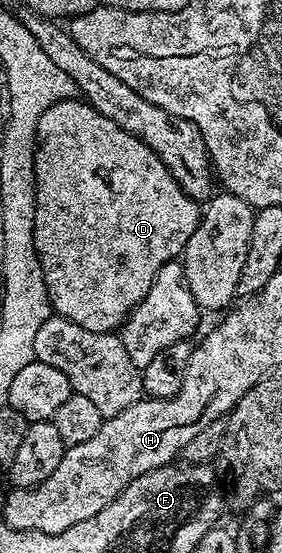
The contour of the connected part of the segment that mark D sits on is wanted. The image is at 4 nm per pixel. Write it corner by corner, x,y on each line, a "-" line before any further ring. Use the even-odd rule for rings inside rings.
79,97
62,99
41,115
37,146
35,148
35,248
41,261
43,280
47,286
47,296
51,298
54,314
81,325
81,329
90,331
114,332
122,328
131,310
149,293
157,273
165,264
178,260
185,248
189,237
199,227
201,207
196,200
190,199
177,185
177,181
169,173
169,169
156,157
149,148
137,137
133,137
125,129
121,129
109,117
92,107
90,103

